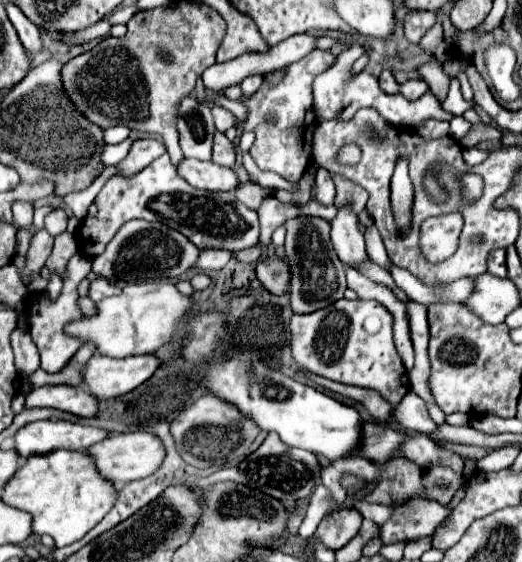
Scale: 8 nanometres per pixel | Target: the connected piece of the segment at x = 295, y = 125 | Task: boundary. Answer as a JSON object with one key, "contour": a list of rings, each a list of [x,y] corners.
{"contour":[[[315,49],[311,51],[311,55],[305,55],[303,59],[291,63],[287,67],[283,83],[279,83],[275,89],[269,89],[267,83],[263,83],[257,91],[257,147],[251,149],[251,155],[261,171],[273,171],[293,183],[301,181],[305,169],[311,163],[313,133],[317,125],[313,113],[311,83],[319,73],[331,67],[333,61],[335,55],[331,51]]]}

